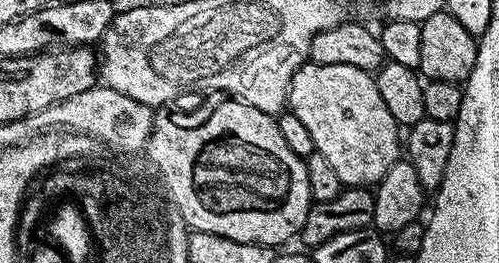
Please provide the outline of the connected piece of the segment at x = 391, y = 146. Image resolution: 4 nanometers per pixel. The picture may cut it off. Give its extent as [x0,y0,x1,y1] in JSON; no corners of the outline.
[288,61,400,187]

